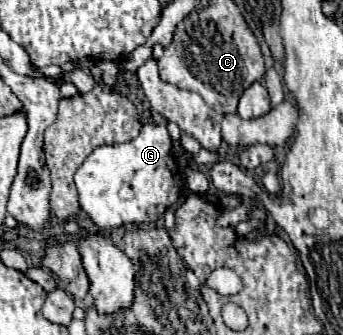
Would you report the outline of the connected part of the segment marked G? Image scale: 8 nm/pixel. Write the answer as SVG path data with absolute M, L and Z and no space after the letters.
M143 124L139 136L123 144L103 144L91 152L75 174L79 204L101 228L117 228L123 224L155 224L167 208L175 206L183 186L175 156L171 152L171 136L165 124Z

